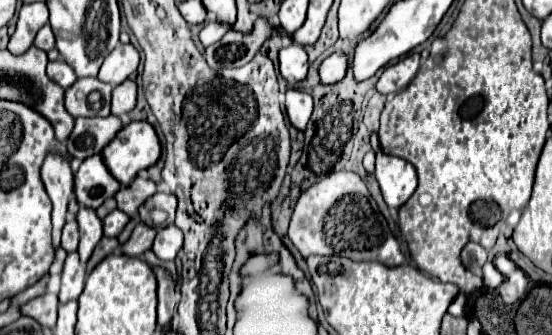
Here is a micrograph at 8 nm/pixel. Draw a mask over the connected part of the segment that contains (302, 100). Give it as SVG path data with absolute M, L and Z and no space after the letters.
M287 90L287 100L285 100L285 110L295 128L305 130L311 112L313 112L313 98L307 92L301 90Z

